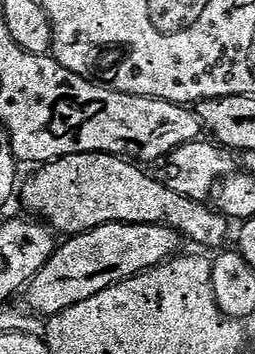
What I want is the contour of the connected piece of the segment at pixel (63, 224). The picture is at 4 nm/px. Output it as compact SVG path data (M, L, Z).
M80 153L67 155L57 161L42 164L41 169L25 185L25 205L30 214L36 215L50 229L61 235L86 233L107 223L127 223L128 225L166 225L174 229L188 242L194 241L205 249L217 251L229 237L231 222L212 204L196 201L187 195L179 195L179 191L171 191L164 180L156 181L149 173L144 173L140 164L112 153Z

